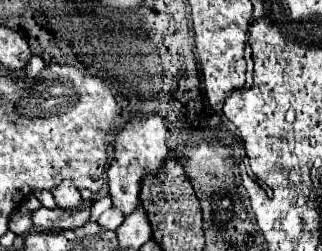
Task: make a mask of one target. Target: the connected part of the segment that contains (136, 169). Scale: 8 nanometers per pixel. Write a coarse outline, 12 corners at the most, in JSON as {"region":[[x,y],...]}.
{"region":[[159,114],[133,116],[113,142],[107,170],[113,208],[141,204],[143,178],[169,148]]}

